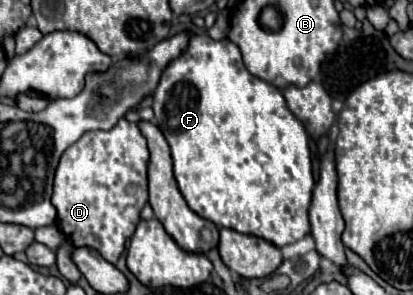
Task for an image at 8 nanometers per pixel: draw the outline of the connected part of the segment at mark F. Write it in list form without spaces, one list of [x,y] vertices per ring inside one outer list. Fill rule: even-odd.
[[[193,35],[187,49],[165,67],[153,93],[153,111],[153,123],[163,131],[171,147],[179,191],[197,215],[217,227],[261,237],[275,247],[295,243],[309,233],[307,211],[315,185],[309,135],[301,121],[289,113],[281,91],[247,71],[235,43],[229,39],[213,41],[209,35]]]

